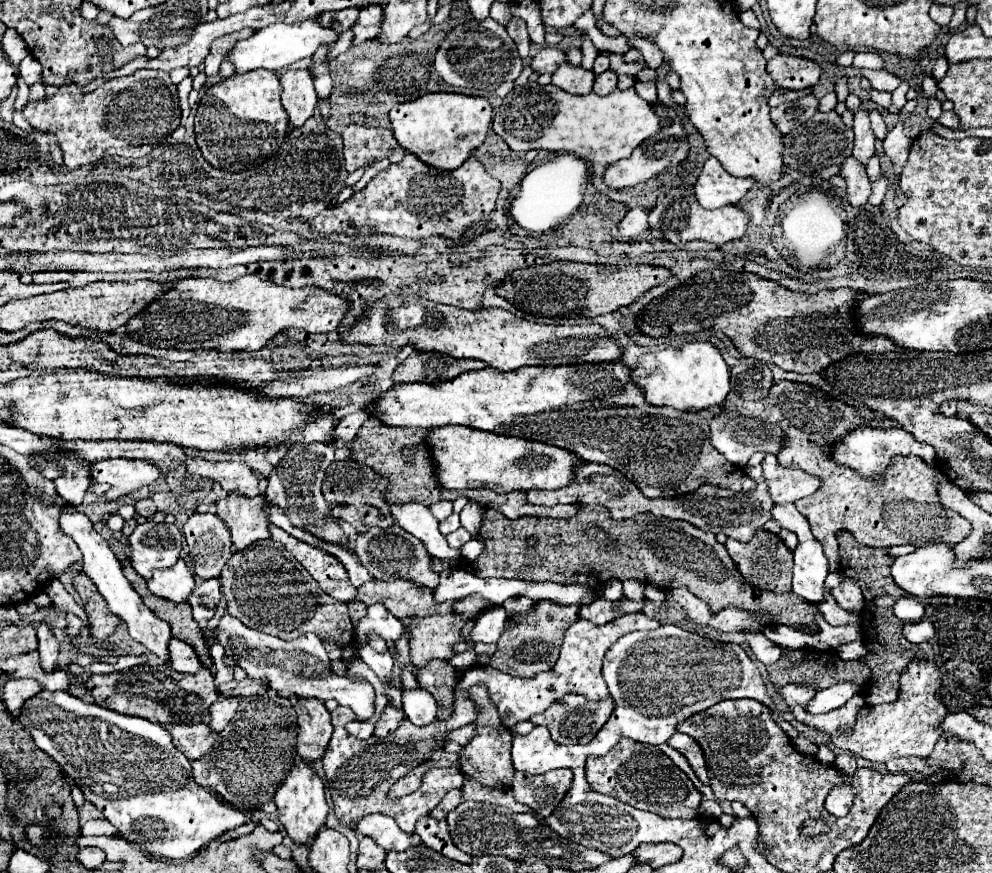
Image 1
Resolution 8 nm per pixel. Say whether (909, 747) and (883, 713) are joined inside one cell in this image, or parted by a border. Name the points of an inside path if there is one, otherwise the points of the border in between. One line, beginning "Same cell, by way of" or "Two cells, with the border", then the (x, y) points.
Same cell, by way of (903, 747)

